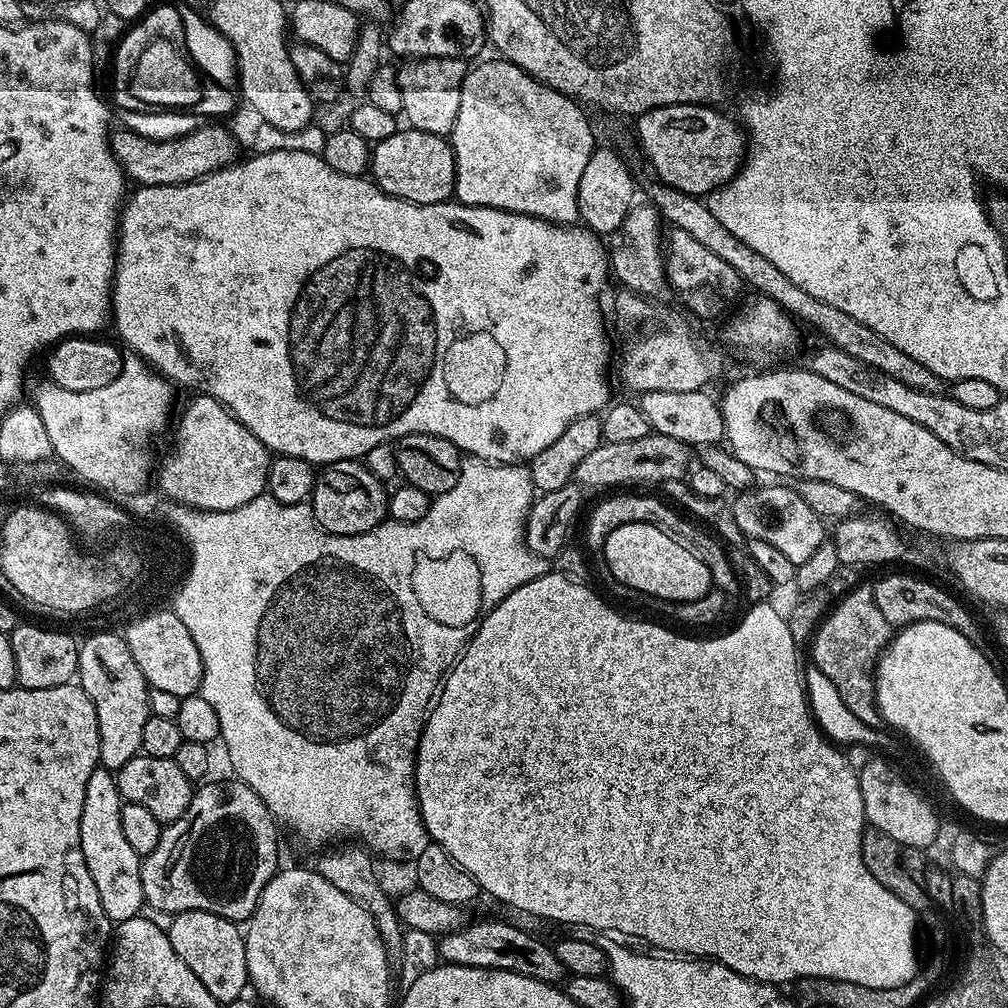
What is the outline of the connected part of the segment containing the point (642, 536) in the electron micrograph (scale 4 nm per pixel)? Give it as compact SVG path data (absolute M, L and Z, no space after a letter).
M623 524L618 526L602 541L604 548L604 564L608 572L620 584L641 592L645 598L664 599L676 604L685 604L697 600L713 591L712 572L701 562L696 553L687 544L676 539L671 532L665 532L658 524Z

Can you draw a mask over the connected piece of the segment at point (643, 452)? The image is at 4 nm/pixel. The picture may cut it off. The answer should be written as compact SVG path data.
M655 434L637 438L632 442L601 442L594 450L590 450L590 454L586 454L586 458L582 458L582 462L578 462L574 480L584 490L620 490L625 486L636 486L632 484L660 484L663 480L680 480L683 476L685 479L694 464L692 452L689 445Z

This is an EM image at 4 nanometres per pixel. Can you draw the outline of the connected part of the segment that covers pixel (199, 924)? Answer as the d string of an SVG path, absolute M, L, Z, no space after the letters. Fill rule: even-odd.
M190 910L175 913L173 925L167 931L174 954L194 970L194 978L198 978L198 982L202 982L212 997L224 1006L241 999L245 995L244 987L247 989L250 984L244 932L236 928L239 928L237 921L202 910Z

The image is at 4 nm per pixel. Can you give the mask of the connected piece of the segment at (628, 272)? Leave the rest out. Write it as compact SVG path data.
M633 206L622 218L622 226L611 233L607 241L606 251L608 263L613 277L621 280L623 287L629 292L635 292L637 296L645 296L647 300L657 302L669 295L668 275L664 269L664 254L662 251L662 221L659 212L651 206Z

